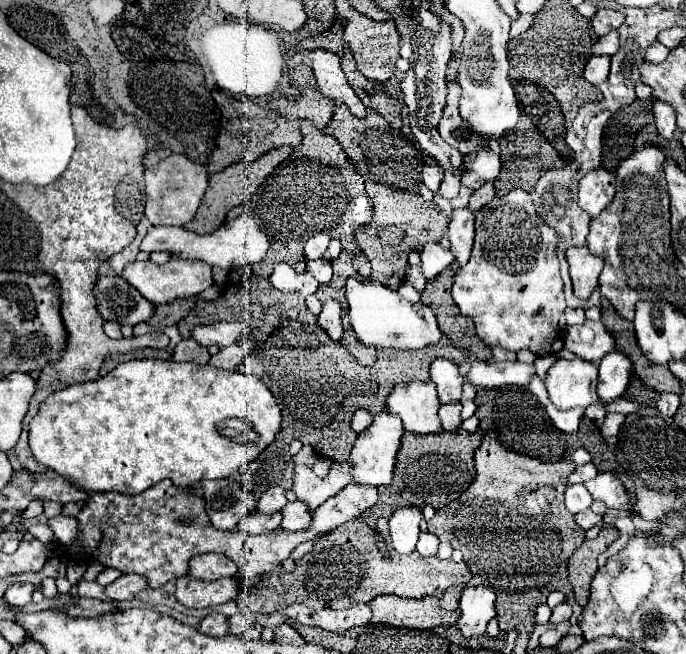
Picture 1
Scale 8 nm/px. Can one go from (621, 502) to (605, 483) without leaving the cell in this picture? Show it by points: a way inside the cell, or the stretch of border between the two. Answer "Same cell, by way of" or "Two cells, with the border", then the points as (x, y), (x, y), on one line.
Same cell, by way of (619, 501)

